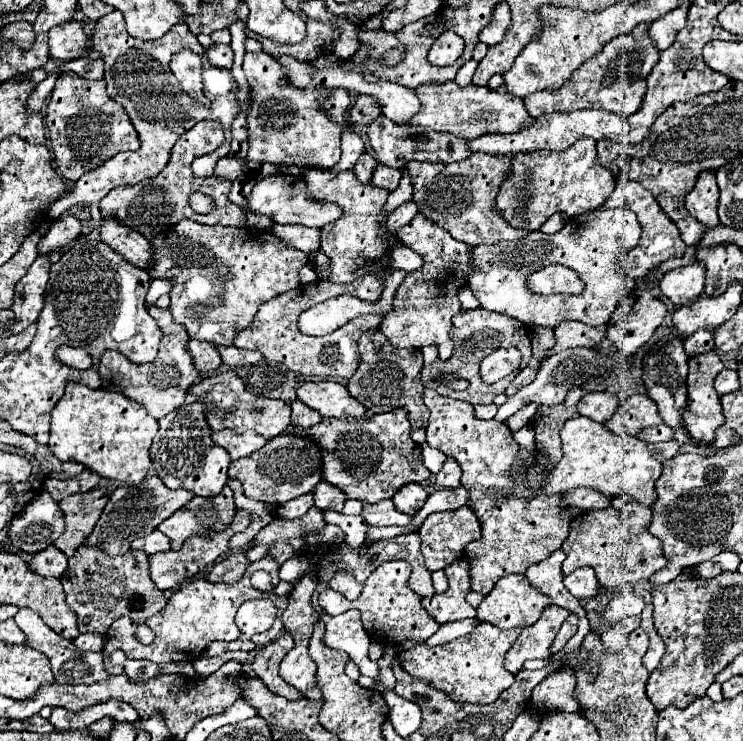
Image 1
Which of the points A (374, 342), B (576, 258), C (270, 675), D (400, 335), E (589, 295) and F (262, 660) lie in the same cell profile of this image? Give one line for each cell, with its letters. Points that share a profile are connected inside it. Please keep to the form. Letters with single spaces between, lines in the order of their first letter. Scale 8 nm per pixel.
A
B E
C F
D

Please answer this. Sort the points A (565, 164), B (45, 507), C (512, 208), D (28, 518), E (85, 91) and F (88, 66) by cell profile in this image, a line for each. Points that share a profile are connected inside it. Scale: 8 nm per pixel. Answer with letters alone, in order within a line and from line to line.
A C
B D
E
F

